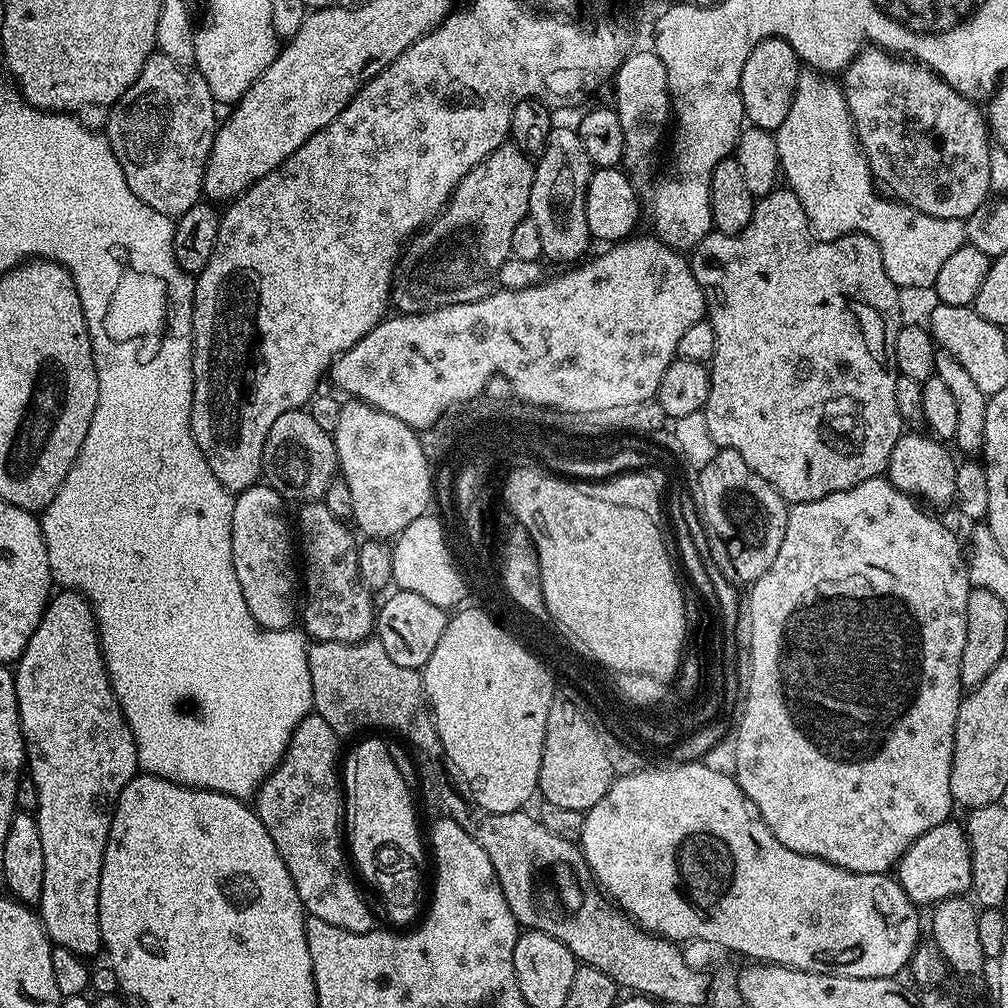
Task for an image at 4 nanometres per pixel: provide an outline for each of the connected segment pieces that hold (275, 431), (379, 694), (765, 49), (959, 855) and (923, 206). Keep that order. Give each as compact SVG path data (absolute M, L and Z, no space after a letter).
M292 408L286 414L278 414L274 426L270 426L270 434L266 434L260 466L263 479L285 501L319 501L338 476L333 433L322 430L304 408Z
M375 638L357 644L318 640L308 645L312 706L336 735L347 738L359 728L387 730L390 722L406 730L414 742L434 742L435 723L430 720L430 705L424 695L421 673L414 668L402 668L386 654L386 646Z
M767 36L750 50L746 66L742 66L740 97L744 107L743 115L751 127L775 130L782 126L782 122L786 122L786 114L790 114L790 102L801 71L802 65L794 49L777 36Z
M949 818L934 826L934 830L926 830L926 834L915 840L906 854L902 854L900 863L894 869L895 879L900 881L902 890L906 890L917 906L935 906L952 896L964 896L972 887L968 833L954 821Z
M875 46L865 47L857 56L855 56L847 68L842 73L842 87L848 112L852 116L852 129L856 131L856 140L860 144L860 149L864 152L866 162L870 166L873 177L880 180L889 188L891 195L902 204L910 205L914 210L922 214L930 214L930 218L954 218L955 220L967 221L978 206L982 206L990 196L992 187L990 186L990 133L988 131L988 121L985 113L980 112L973 101L967 100L958 90L954 90L937 72L920 64L917 60L911 58L901 58L891 52L885 52L884 49Z

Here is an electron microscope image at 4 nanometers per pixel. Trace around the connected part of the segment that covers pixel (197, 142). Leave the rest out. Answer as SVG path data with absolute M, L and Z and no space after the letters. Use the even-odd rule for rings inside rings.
M153 54L142 66L142 74L118 98L118 102L108 111L106 135L122 170L126 174L126 182L146 206L154 206L158 214L178 218L190 210L190 206L201 203L204 190L204 167L216 137L218 105L210 94L210 86L206 86L206 78L191 67L174 62L170 58Z

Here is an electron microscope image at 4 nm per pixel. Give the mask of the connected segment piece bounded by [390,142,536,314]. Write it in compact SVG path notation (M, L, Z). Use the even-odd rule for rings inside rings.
M511 142L499 144L482 163L474 166L474 170L470 170L470 174L466 174L462 182L458 182L458 186L448 197L443 212L437 214L431 224L403 245L396 270L392 273L391 307L400 314L432 312L435 308L474 302L489 295L497 283L502 266L512 256L510 242L514 238L514 230L518 222L528 216L530 190L534 186L535 173L536 165L529 153Z

